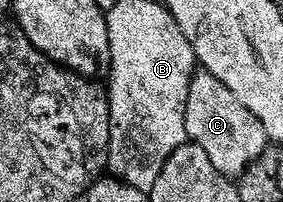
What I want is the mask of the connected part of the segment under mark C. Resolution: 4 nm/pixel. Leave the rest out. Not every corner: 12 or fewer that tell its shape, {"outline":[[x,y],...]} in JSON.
{"outline":[[205,71],[186,95],[188,140],[230,178],[265,152],[262,123]]}

